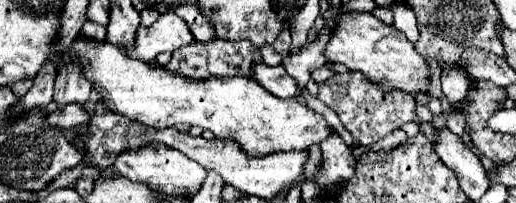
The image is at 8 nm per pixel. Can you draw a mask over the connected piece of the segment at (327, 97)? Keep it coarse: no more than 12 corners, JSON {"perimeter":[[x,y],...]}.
{"perimeter":[[360,72],[334,74],[318,98],[366,148],[406,122],[404,92],[380,92]]}

